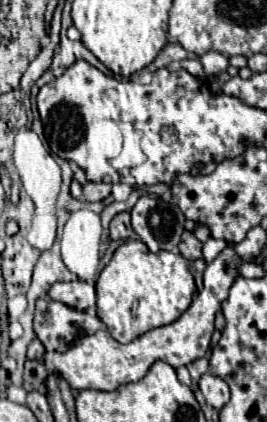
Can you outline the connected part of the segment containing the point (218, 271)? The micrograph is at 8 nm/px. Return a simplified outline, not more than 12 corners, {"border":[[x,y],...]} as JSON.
{"border":[[228,245],[178,321],[126,345],[106,329],[26,361],[24,389],[58,371],[76,391],[140,381],[158,359],[204,357],[244,259]]}

